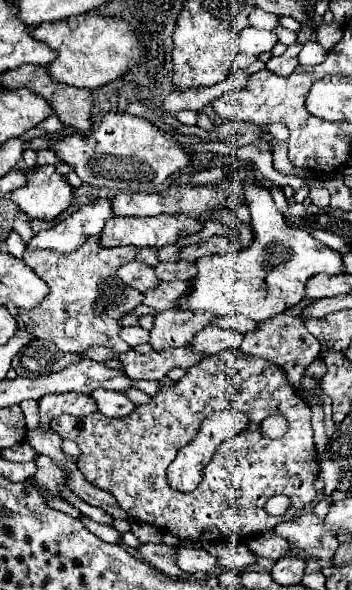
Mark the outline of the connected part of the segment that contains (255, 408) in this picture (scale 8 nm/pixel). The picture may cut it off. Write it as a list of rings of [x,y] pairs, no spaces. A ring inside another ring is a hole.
[[[225,350],[215,356],[203,358],[199,364],[189,368],[179,382],[171,386],[163,386],[155,396],[151,396],[151,402],[135,406],[135,410],[129,416],[107,418],[101,412],[95,412],[85,418],[77,418],[63,414],[57,420],[53,420],[53,430],[57,430],[61,438],[71,438],[79,444],[81,458],[77,468],[93,486],[109,492],[129,516],[139,518],[143,522],[151,522],[159,526],[163,532],[173,532],[183,540],[193,540],[193,542],[226,541],[230,538],[249,540],[269,530],[277,522],[295,520],[299,510],[303,510],[317,498],[317,490],[313,484],[319,476],[319,462],[317,462],[317,448],[313,442],[311,408],[307,400],[299,394],[299,390],[293,384],[289,384],[285,370],[275,368],[275,364],[271,364],[265,358],[243,354],[239,350]],[[231,408],[245,412],[249,416],[249,426],[245,428],[245,432],[219,444],[211,462],[203,468],[203,480],[197,486],[197,490],[189,494],[171,490],[167,484],[165,470],[173,462],[179,448],[193,442],[201,422],[209,414]],[[271,414],[285,414],[285,418],[289,420],[289,430],[279,440],[267,440],[259,436],[259,422]],[[277,494],[283,494],[291,500],[283,516],[271,516],[263,508],[265,502]]]

